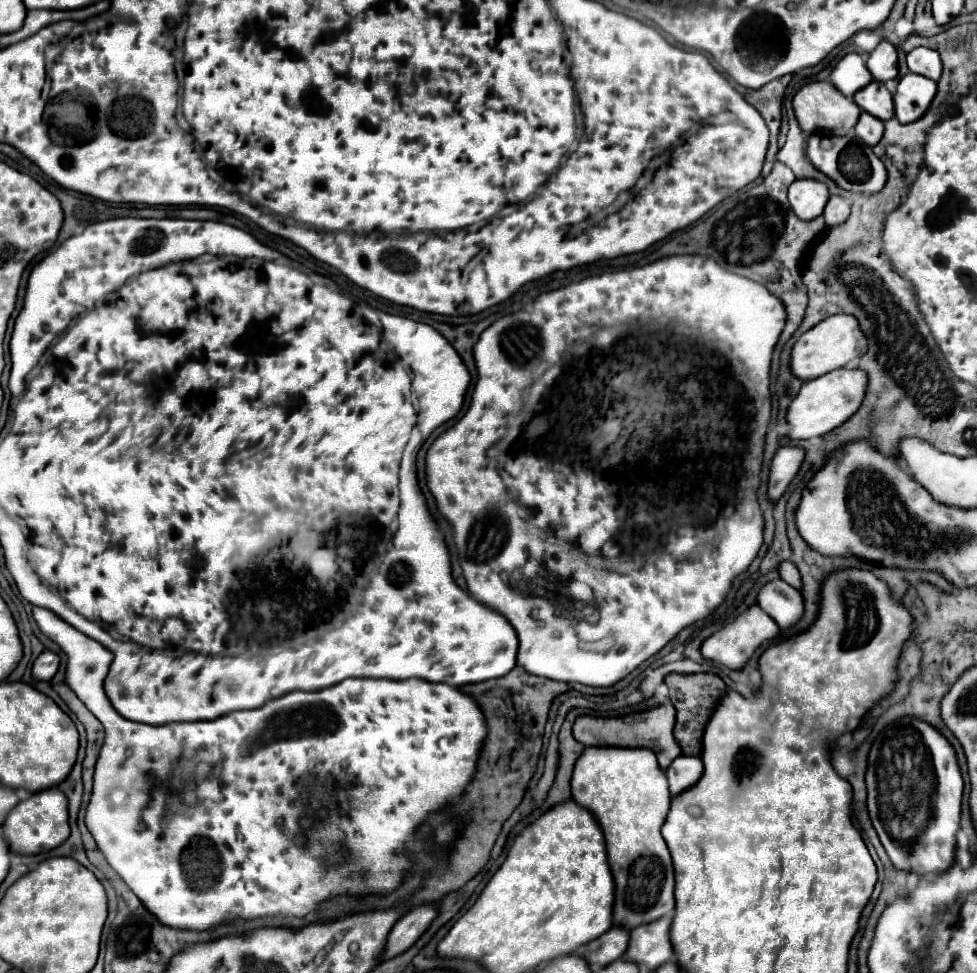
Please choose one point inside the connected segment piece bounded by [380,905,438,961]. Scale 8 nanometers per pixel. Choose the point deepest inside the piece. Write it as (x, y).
(408, 929)

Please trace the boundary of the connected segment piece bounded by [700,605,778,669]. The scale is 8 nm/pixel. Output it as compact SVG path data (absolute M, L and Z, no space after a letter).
M752 605L742 615L738 615L734 621L724 625L720 631L712 633L702 643L700 653L702 653L704 659L712 659L712 661L722 663L722 665L726 665L730 669L740 669L750 659L750 655L754 653L756 647L760 647L764 641L768 641L768 639L772 639L776 635L778 635L776 621L772 621L772 617L768 617L768 613L764 613L758 605Z

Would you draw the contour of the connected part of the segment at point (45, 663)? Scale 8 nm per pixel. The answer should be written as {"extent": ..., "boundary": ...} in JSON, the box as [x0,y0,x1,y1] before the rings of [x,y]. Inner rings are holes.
{"extent":[32,649,60,681],"boundary":[[[46,649],[34,661],[34,665],[32,665],[32,677],[36,681],[50,681],[56,675],[58,665],[60,665],[60,657],[56,653],[52,653],[52,651]]]}

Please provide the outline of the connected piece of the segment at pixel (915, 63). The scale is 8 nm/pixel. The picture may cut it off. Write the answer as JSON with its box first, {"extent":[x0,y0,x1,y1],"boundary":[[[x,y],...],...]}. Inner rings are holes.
{"extent":[906,47,942,81],"boundary":[[[916,47],[916,49],[912,49],[912,51],[906,55],[906,59],[908,59],[908,69],[910,69],[912,73],[924,75],[924,77],[934,79],[934,81],[940,79],[942,63],[940,63],[940,55],[938,55],[934,49]]]}

